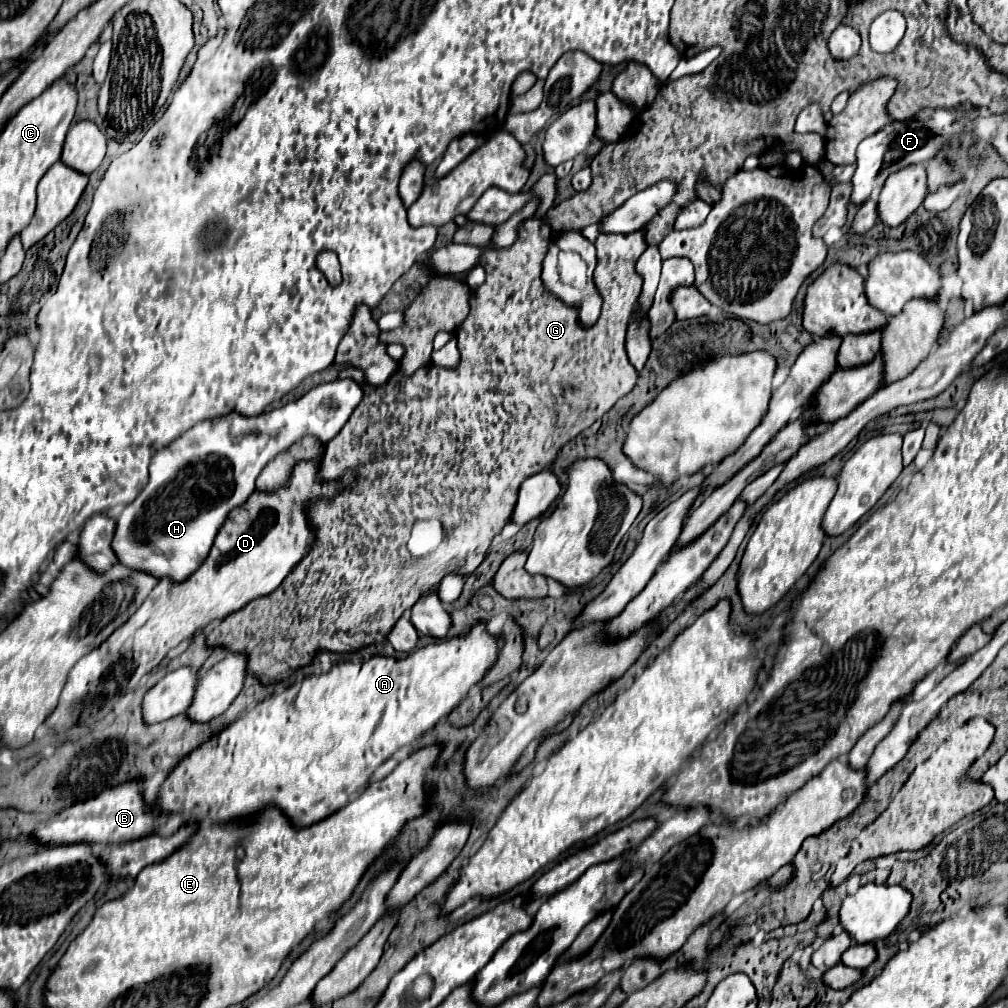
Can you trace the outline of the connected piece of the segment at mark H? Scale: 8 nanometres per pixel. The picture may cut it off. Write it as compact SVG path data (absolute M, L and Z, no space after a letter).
M335 379L311 389L295 403L287 403L285 407L273 409L269 413L255 417L229 413L225 417L197 423L153 457L149 465L149 483L119 515L117 533L113 537L113 553L117 553L117 563L133 571L149 573L157 579L167 577L173 583L185 581L209 555L213 537L225 523L229 509L235 509L249 499L249 493L255 491L257 475L277 453L285 451L285 441L299 441L303 435L315 435L321 439L321 443L331 441L343 429L361 399L363 389L353 379Z

